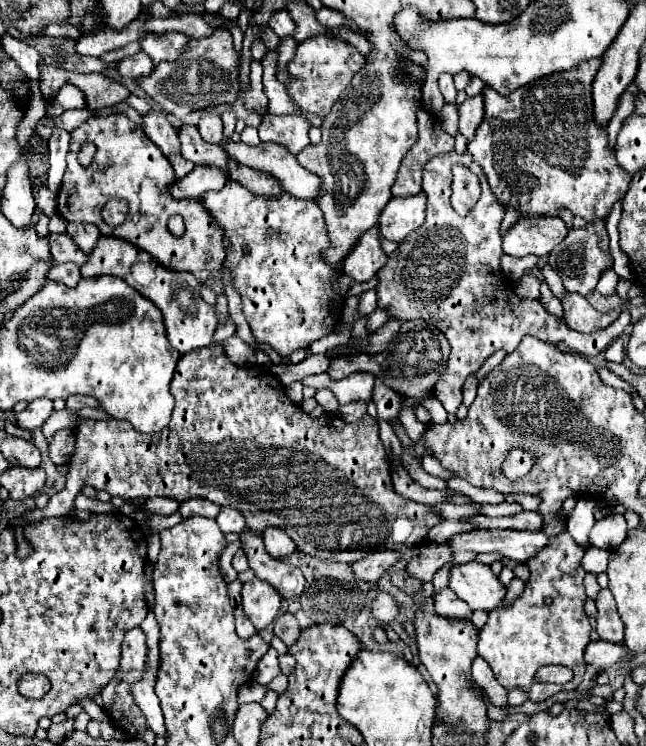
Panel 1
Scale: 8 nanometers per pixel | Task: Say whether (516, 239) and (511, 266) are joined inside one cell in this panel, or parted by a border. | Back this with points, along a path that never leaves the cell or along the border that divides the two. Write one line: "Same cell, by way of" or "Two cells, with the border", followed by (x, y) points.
Two cells, with the border (503, 254), (508, 254), (512, 257), (519, 258), (525, 257), (526, 255), (537, 255), (539, 258)

